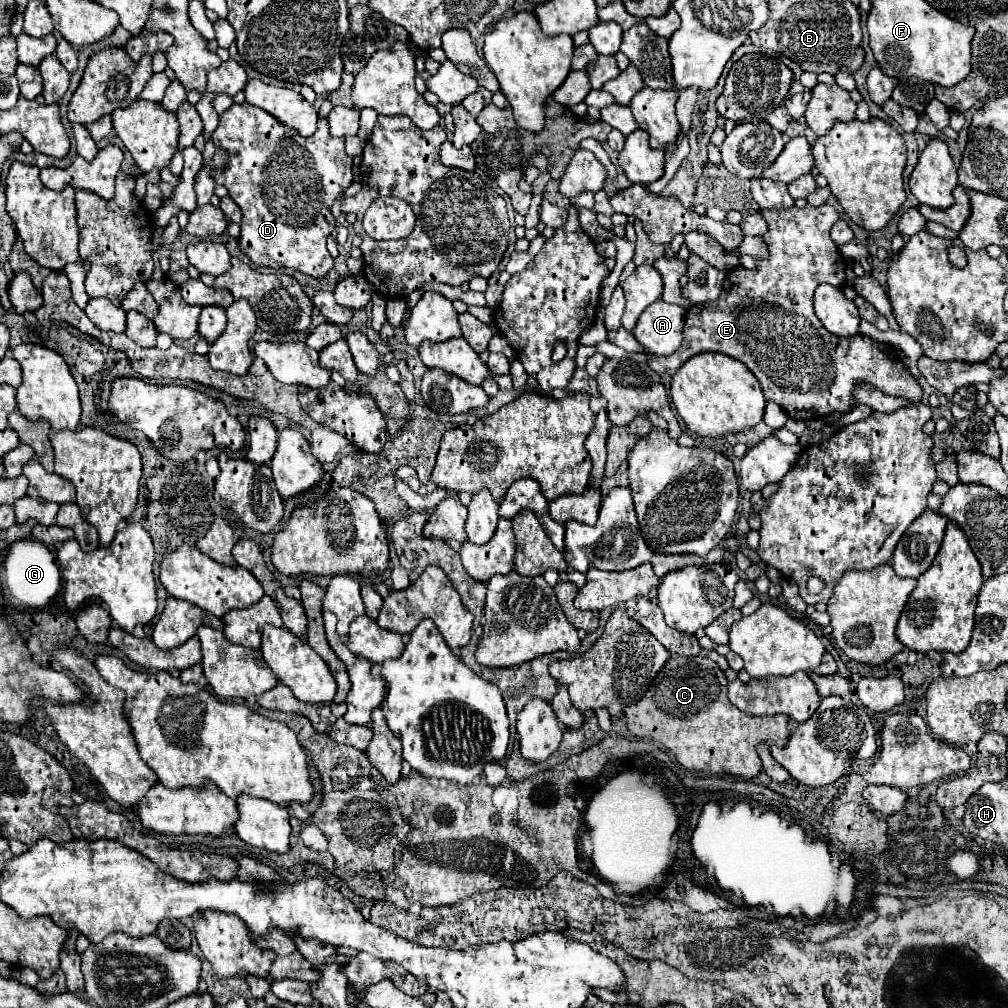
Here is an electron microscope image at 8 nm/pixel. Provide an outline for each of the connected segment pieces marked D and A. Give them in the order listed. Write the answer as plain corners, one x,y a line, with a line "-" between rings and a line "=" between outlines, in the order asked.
233,103
225,113
219,115
219,127
213,131
213,143
229,151
229,167
225,173
215,173
219,185
229,189
229,197
241,207
241,251
255,263
265,267
287,267
313,277
323,277
333,269
333,257
325,247
327,235
335,229
335,217
331,215
331,205
339,193
343,193
353,183
353,157
345,151
345,139
333,137
325,117
319,117
319,127
315,135
301,137
291,127
277,121
271,113
249,105
=
659,299
641,313
633,335
645,347
645,353
667,357
681,345
683,317
685,309
681,305
669,305

